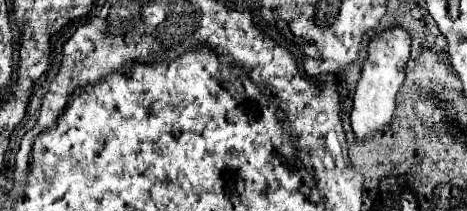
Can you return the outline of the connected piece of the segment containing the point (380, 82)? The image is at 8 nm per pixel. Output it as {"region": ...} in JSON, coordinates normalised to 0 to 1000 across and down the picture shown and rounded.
{"region":[[[861,133],[827,142],[792,190],[788,284],[779,294],[775,370],[758,445],[758,512],[749,540],[762,664],[784,664],[805,645],[839,578],[848,521],[848,445],[865,398],[865,322],[874,294],[874,256],[878,256],[878,171]]]}

